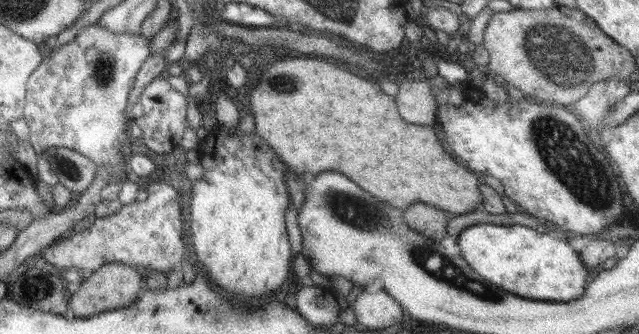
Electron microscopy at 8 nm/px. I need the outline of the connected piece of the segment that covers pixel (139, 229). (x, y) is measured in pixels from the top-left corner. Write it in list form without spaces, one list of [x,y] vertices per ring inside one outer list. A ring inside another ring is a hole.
[[[154,182],[146,190],[148,196],[143,202],[134,201],[126,206],[122,205],[119,210],[110,214],[110,216],[96,218],[90,228],[86,228],[82,232],[76,232],[76,234],[72,232],[65,234],[44,248],[42,258],[60,271],[74,268],[82,271],[85,277],[96,272],[98,268],[102,267],[102,264],[110,262],[118,262],[134,268],[142,266],[142,268],[149,268],[155,273],[165,272],[169,274],[176,265],[180,264],[184,252],[178,192],[172,186],[162,184],[162,182]]]

